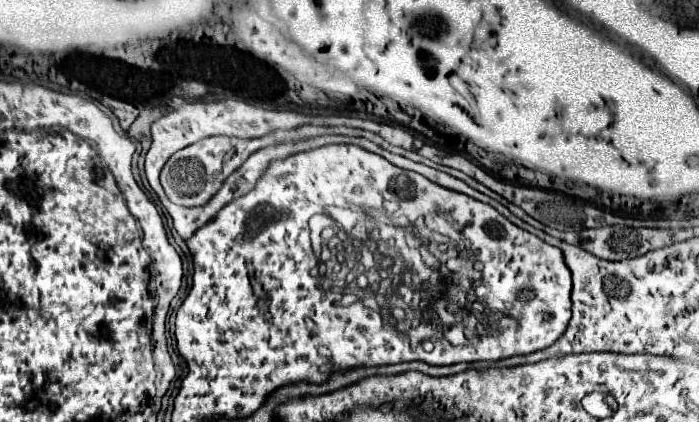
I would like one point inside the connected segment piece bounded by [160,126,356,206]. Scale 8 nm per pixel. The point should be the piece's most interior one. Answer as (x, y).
(191, 176)

